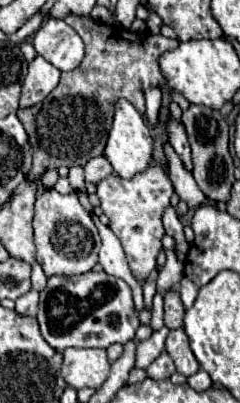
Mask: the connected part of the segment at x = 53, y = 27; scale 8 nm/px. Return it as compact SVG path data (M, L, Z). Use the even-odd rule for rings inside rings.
M48 17L44 25L32 35L32 45L38 55L50 61L60 71L72 71L84 57L84 43L80 35L64 23L64 19Z

